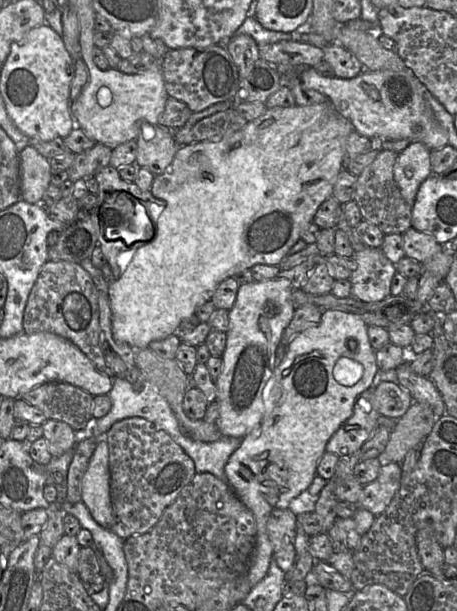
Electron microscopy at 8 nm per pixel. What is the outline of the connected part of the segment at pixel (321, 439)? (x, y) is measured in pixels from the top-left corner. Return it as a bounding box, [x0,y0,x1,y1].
[225,309,379,587]

